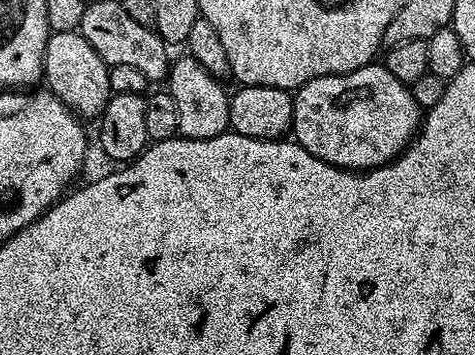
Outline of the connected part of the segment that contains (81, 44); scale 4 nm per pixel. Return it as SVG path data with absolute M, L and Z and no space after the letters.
M80 30L68 31L67 33L52 32L45 46L45 66L43 68L43 83L48 90L53 92L55 97L59 97L59 101L63 101L63 105L67 105L69 110L78 117L86 117L85 115L100 116L105 106L109 104L109 69L108 63L103 61L103 57L99 57L99 53L95 53L95 49L91 49L87 37L81 35Z

